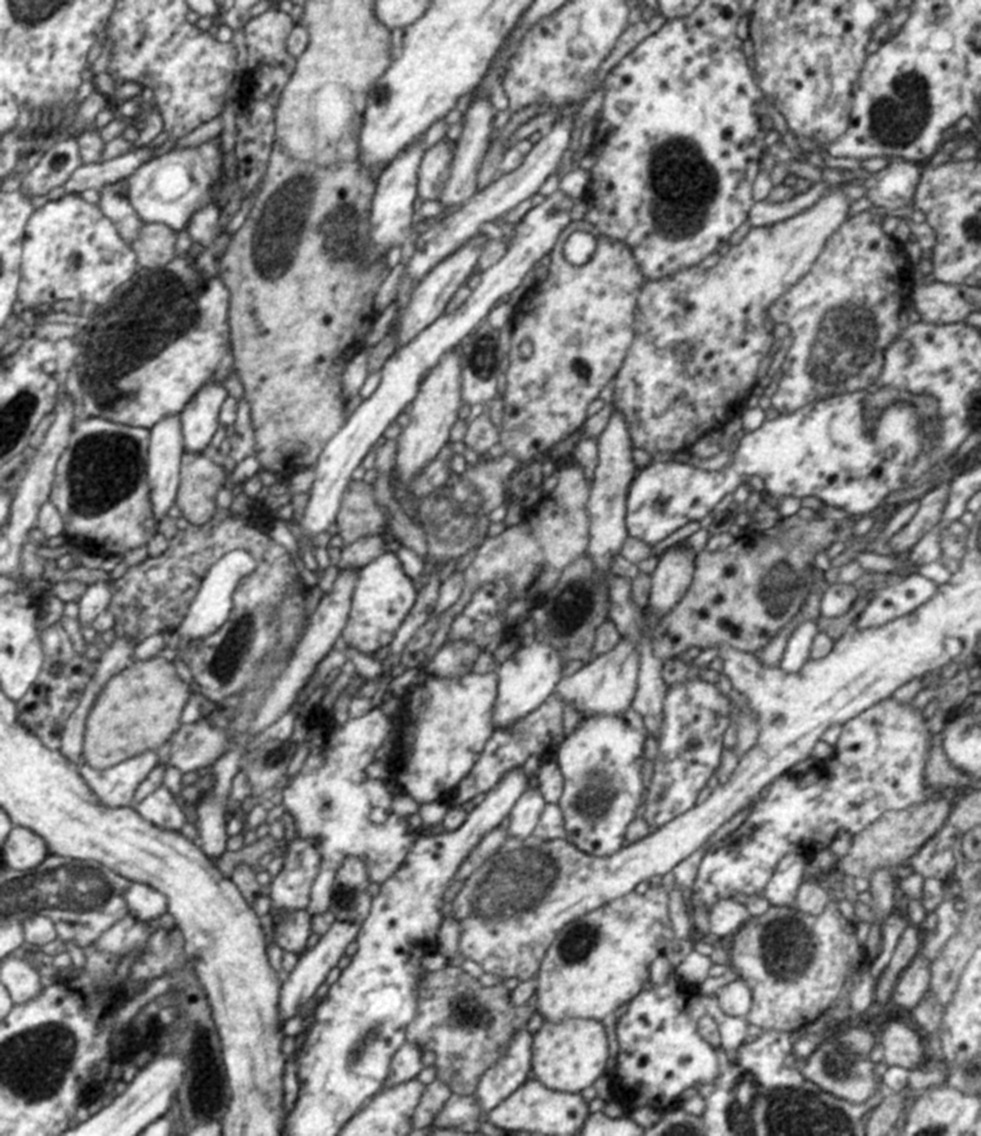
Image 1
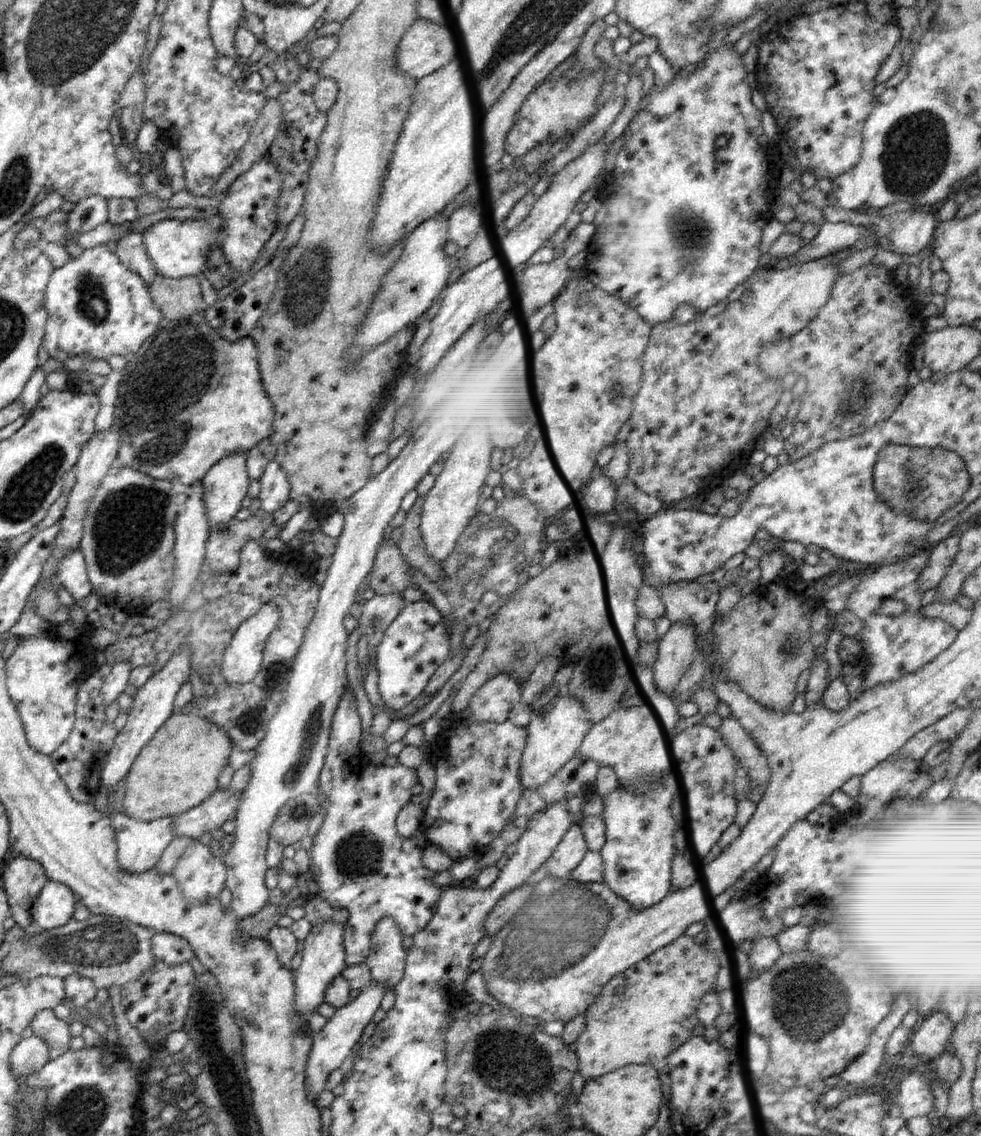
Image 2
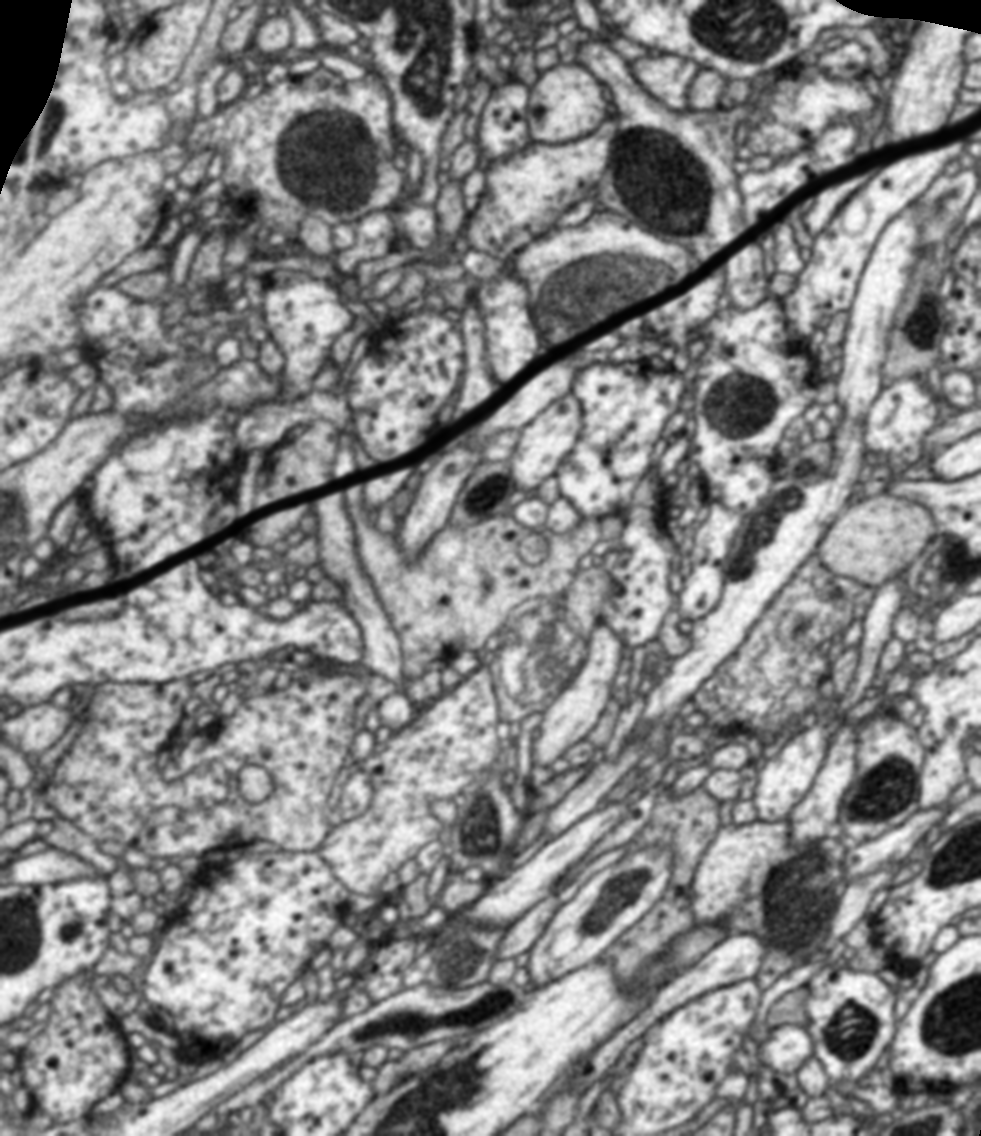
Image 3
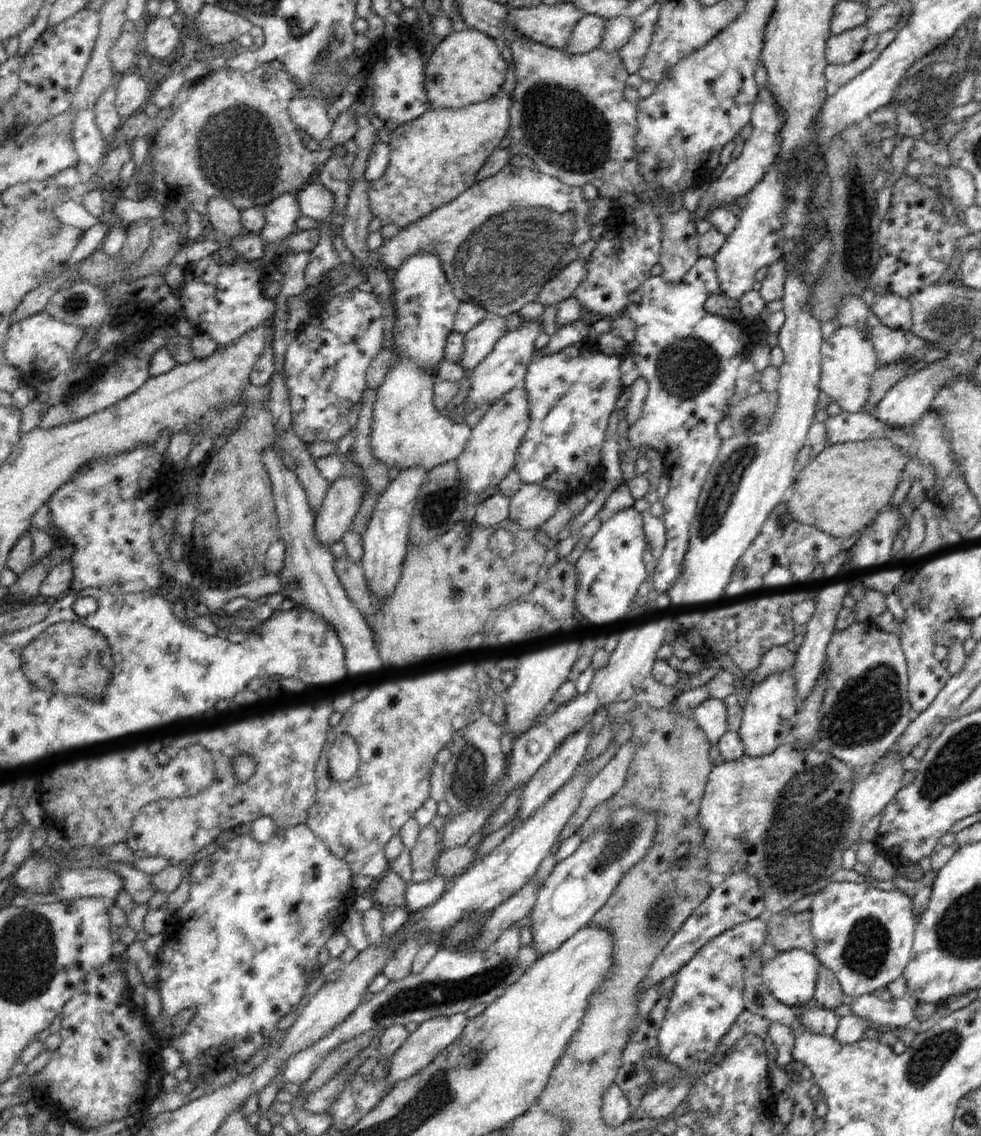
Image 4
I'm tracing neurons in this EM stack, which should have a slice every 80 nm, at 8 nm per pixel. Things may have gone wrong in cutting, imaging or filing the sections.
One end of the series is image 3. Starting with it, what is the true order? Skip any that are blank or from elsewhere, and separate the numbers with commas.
3, 4, 2, 1

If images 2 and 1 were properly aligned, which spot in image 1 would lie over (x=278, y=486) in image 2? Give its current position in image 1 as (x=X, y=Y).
(x=248, y=433)

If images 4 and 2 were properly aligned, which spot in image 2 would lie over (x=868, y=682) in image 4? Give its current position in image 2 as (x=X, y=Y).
(x=127, y=550)

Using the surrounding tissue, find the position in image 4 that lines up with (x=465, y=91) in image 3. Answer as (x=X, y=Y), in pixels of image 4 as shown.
(x=363, y=66)

